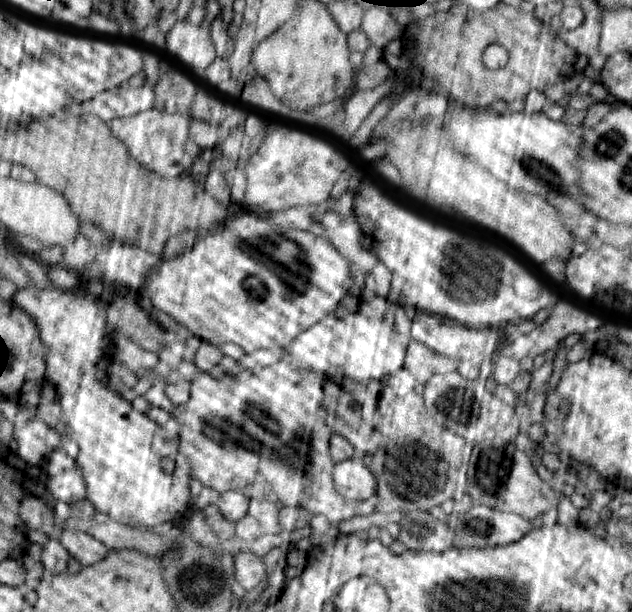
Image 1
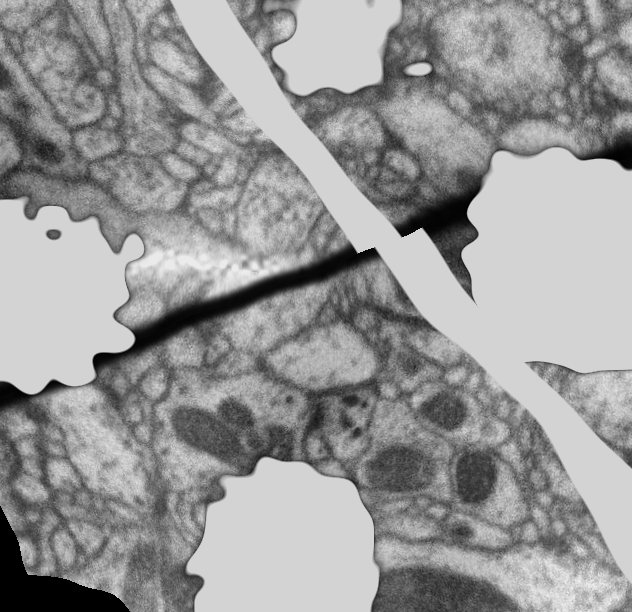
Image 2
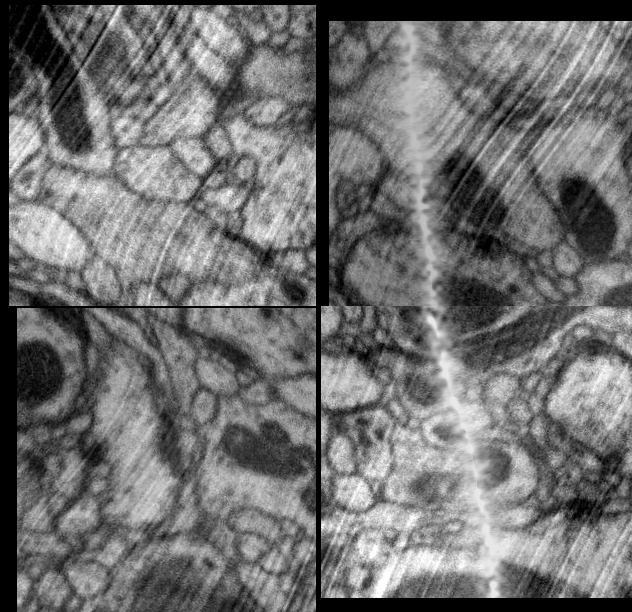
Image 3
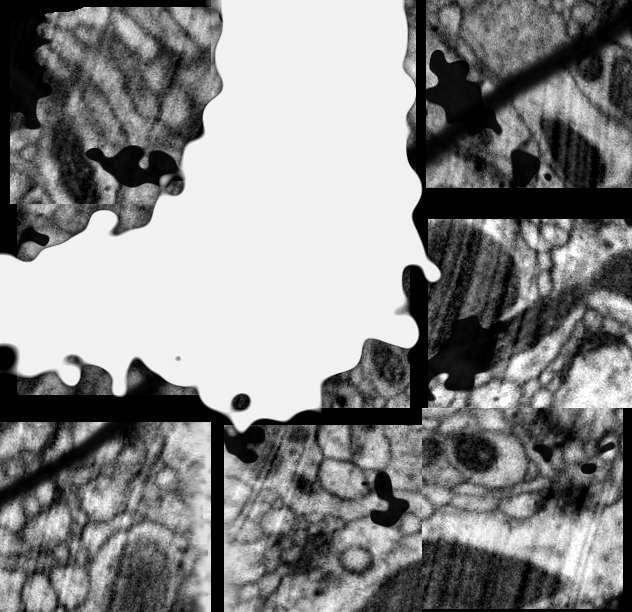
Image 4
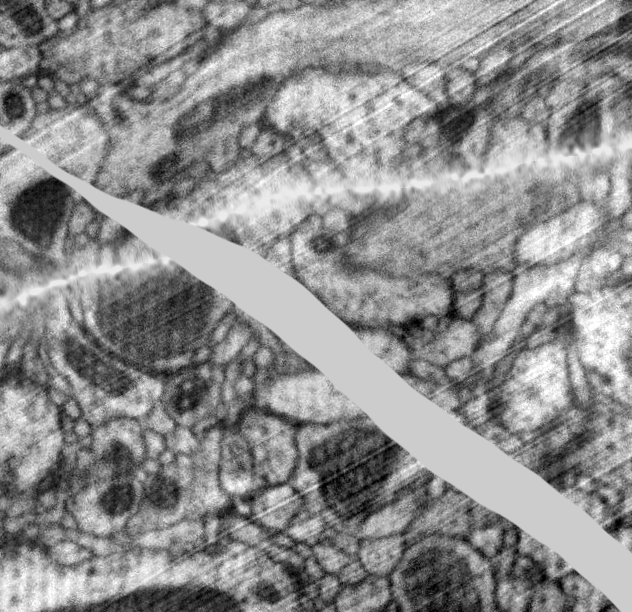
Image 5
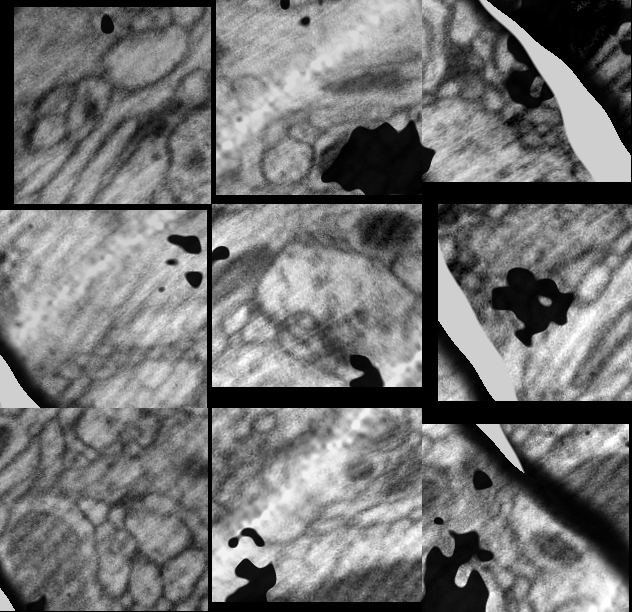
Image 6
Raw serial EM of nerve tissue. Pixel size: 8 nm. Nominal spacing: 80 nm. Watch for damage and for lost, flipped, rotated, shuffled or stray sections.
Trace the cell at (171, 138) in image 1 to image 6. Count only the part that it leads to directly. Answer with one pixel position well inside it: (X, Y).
(286, 163)

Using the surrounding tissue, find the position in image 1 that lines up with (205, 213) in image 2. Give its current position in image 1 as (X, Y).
(212, 178)

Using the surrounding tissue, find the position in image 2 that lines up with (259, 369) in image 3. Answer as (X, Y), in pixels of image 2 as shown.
(233, 338)

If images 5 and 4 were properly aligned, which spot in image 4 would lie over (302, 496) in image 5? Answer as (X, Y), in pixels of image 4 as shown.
(309, 467)

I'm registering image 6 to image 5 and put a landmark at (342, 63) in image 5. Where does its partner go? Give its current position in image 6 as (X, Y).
(329, 243)

